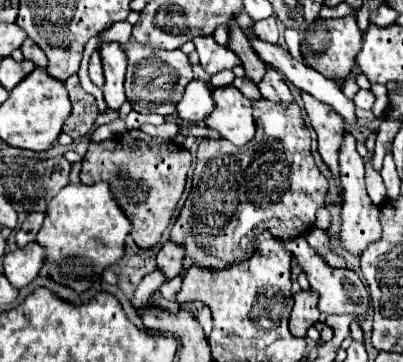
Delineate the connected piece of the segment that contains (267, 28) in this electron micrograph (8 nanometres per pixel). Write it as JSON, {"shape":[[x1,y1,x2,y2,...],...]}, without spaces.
{"shape":[[268,17,264,21,256,21,254,23,254,31,256,31,256,37,260,41,266,41,266,43,272,43,276,45,280,35,278,35,278,27,276,27,276,17]]}

